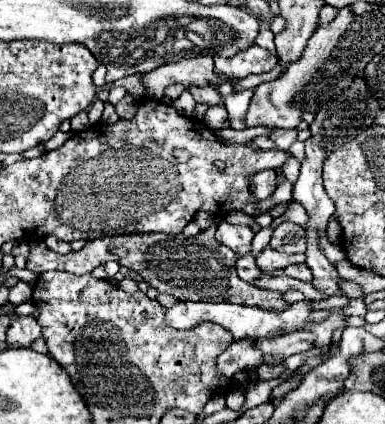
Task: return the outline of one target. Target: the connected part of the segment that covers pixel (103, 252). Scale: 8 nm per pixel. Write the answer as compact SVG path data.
M216 220L208 230L188 238L180 236L164 236L164 234L128 234L128 236L102 236L96 240L88 240L80 252L70 252L66 256L56 254L46 248L44 242L32 242L30 254L26 258L26 268L34 274L42 274L48 270L66 270L72 274L88 274L96 266L102 266L110 260L116 260L120 266L126 266L138 272L152 288L158 292L172 294L176 300L192 300L192 302L230 302L252 308L264 308L272 312L280 312L288 308L288 302L282 292L260 290L236 276L234 264L238 255L230 248L220 244L214 238L220 220Z

